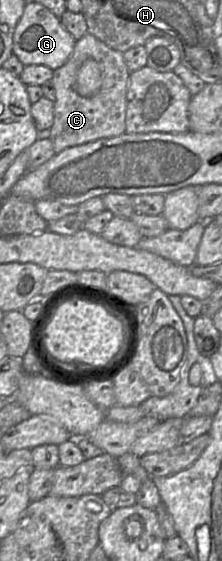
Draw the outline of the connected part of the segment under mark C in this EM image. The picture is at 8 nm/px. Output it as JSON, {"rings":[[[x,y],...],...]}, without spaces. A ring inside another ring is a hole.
{"rings":[[[87,32],[75,42],[72,54],[61,67],[53,71],[51,79],[55,89],[55,101],[49,139],[55,153],[98,139],[116,137],[125,132],[126,95],[130,73],[123,53],[107,46],[94,35]],[[87,59],[93,59],[99,64],[102,85],[94,95],[83,97],[75,90],[75,80],[79,67]]]}

